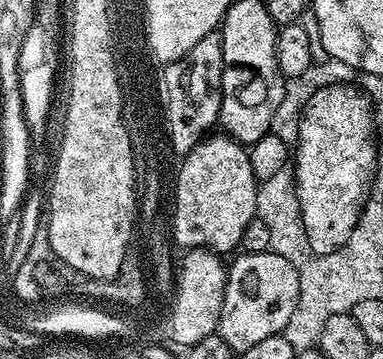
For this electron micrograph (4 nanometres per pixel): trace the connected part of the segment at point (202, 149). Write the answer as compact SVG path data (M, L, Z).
M228 135L213 136L206 136L190 153L184 154L182 161L185 162L180 162L175 242L182 250L211 249L214 253L229 255L234 252L233 248L240 246L244 228L257 215L259 182L251 171L248 148Z

